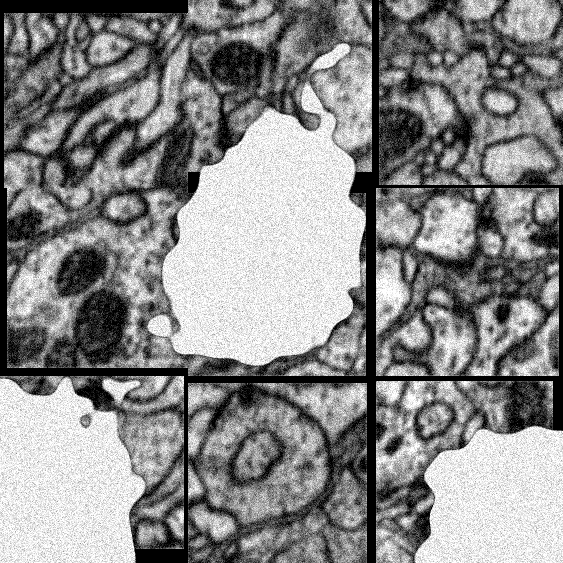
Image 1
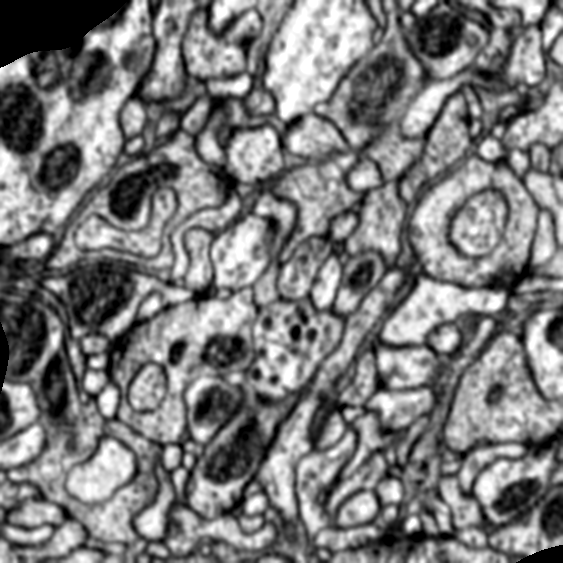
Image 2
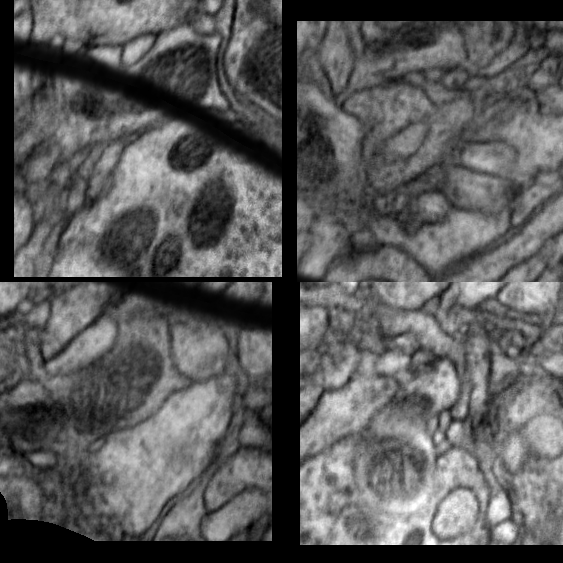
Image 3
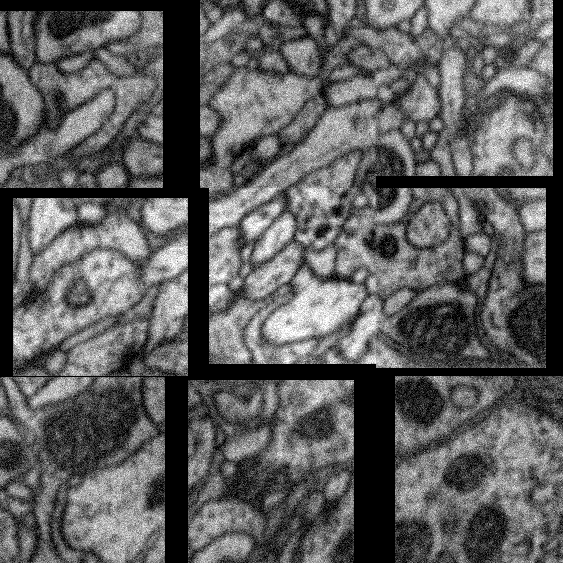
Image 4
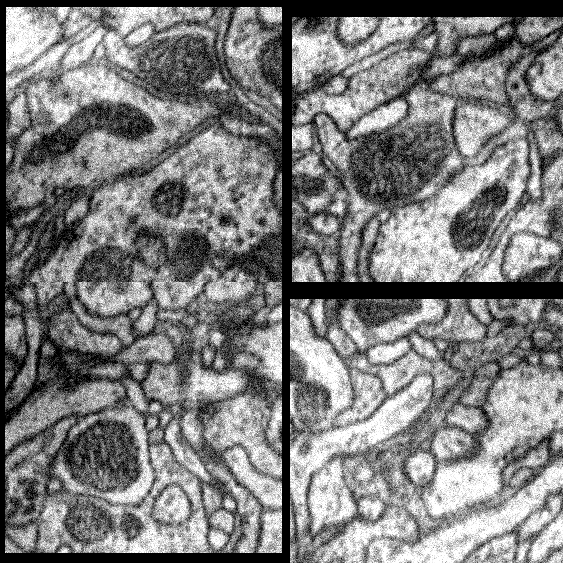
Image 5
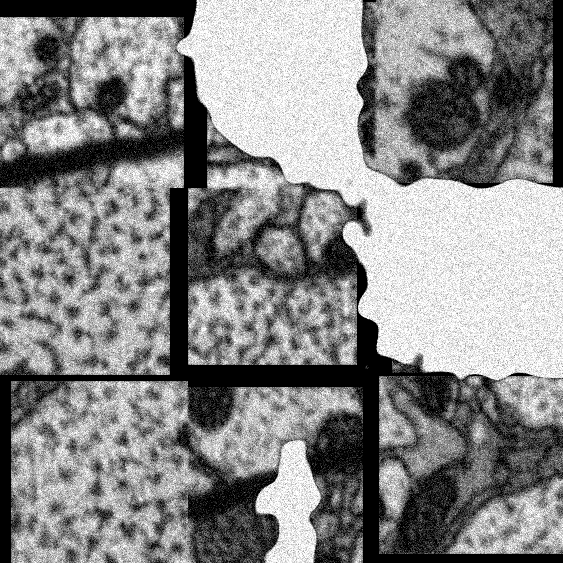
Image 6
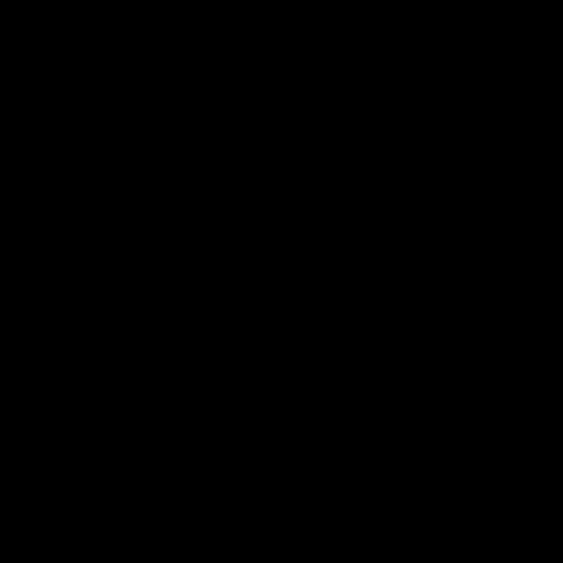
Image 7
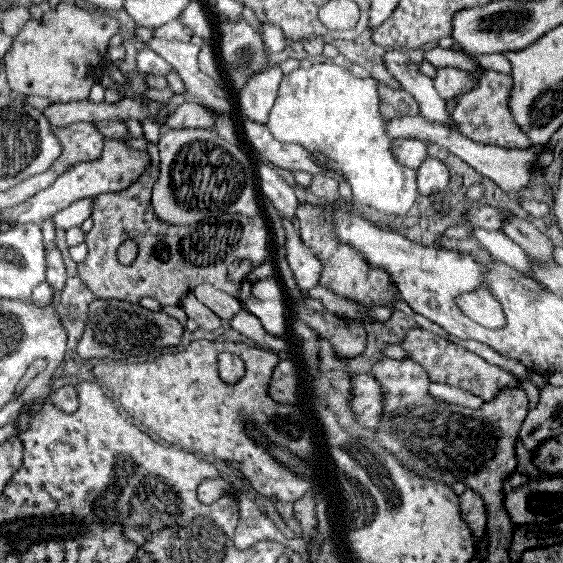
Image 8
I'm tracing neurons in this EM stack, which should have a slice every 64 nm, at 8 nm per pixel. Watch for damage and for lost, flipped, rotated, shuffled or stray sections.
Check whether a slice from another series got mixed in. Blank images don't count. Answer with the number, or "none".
6

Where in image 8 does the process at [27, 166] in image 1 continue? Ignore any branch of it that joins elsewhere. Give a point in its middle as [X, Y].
[411, 154]

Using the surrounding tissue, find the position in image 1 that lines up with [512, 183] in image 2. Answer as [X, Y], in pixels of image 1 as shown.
[210, 487]

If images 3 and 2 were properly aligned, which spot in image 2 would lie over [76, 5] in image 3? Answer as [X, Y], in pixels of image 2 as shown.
[220, 329]

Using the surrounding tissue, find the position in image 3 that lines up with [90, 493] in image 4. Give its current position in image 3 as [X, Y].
[108, 457]

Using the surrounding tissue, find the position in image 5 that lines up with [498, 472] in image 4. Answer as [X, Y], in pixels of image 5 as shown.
[203, 196]

